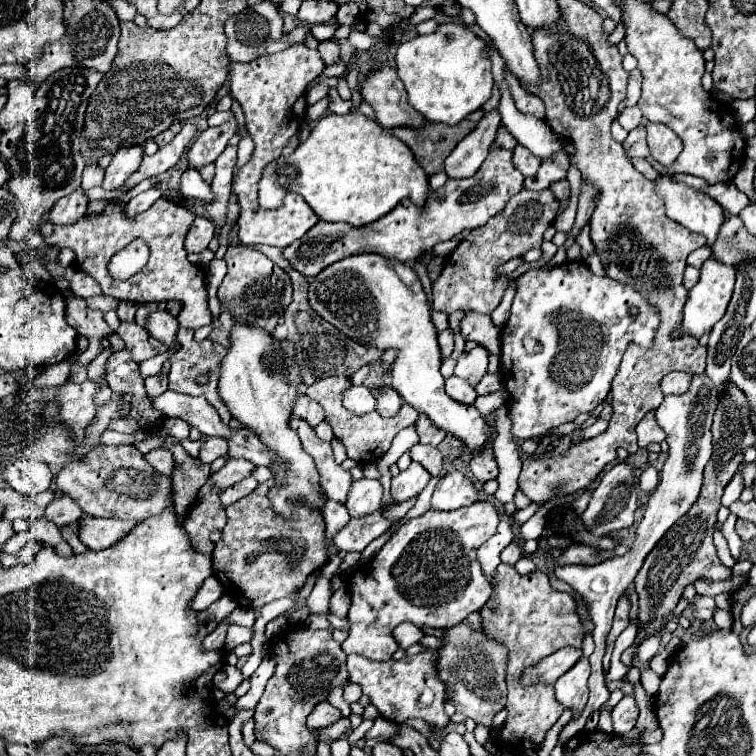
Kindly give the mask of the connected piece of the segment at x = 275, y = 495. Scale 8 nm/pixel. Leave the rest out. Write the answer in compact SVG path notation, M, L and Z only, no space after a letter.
M235 324L235 328L231 330L231 348L221 364L219 394L233 418L251 428L269 450L287 460L289 470L285 474L277 466L271 466L277 484L269 490L275 512L285 518L291 518L291 498L301 498L309 508L323 506L323 492L313 458L301 448L299 436L289 428L289 416L293 412L295 398L301 392L299 384L301 372L295 364L295 350L289 340L279 342L261 328Z

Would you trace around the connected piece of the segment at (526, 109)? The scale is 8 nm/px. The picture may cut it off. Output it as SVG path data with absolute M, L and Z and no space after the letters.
M503 66L503 76L505 76L505 82L507 82L507 88L515 100L515 106L519 112L523 114L529 114L529 116L535 116L539 120L545 118L545 106L543 102L537 98L537 96L529 96L519 84L517 80L513 80L513 74Z

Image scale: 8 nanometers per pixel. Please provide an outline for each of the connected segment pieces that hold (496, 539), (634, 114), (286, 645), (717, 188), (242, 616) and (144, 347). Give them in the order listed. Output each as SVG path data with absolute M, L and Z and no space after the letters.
M503 516L499 526L497 526L497 532L477 550L477 558L481 562L481 568L485 572L485 576L491 580L493 576L493 570L499 566L499 554L507 548L507 544L513 540L513 522L511 518Z
M633 106L633 108L625 108L625 110L619 114L617 120L619 120L619 124L629 132L629 130L637 128L637 124L643 122L643 116L641 116L641 110L639 110L637 106Z
M289 626L279 636L273 636L269 644L275 652L275 672L255 708L255 738L265 740L279 754L289 754L299 748L313 750L313 730L305 726L305 720L319 702L327 700L333 686L345 686L347 656L329 630L311 630L307 626Z
M675 174L673 180L679 180L683 184L689 184L695 190L709 194L727 212L733 212L733 214L739 214L739 210L743 210L749 204L749 198L733 182L721 182L721 184L711 186L711 184L705 184L705 180L701 180L701 178L693 178L693 176L685 176L685 174Z
M237 606L235 610L227 617L227 620L231 624L238 624L251 628L255 623L255 614L251 609Z
M121 322L121 326L115 330L115 334L119 334L125 340L127 350L131 352L135 362L143 362L147 358L157 356L157 350L153 350L153 346L149 346L147 330L141 328L137 322Z

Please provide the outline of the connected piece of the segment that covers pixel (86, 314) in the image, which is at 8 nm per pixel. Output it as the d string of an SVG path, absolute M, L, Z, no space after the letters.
M67 298L67 322L73 324L73 328L89 338L89 348L79 356L79 366L87 368L93 358L97 358L103 352L103 340L109 338L109 326L103 320L103 314L97 310L89 310L85 300L81 298Z

